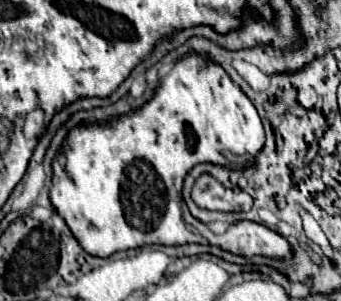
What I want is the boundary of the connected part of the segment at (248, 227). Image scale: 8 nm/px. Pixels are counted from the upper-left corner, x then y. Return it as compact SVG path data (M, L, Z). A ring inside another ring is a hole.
M190 54L174 64L170 74L166 74L154 94L154 98L144 104L140 110L124 114L116 120L116 128L106 124L88 124L74 128L66 140L70 150L58 154L52 162L54 176L50 188L50 200L56 212L64 218L72 230L78 244L90 256L108 258L118 250L130 250L140 246L182 246L182 244L212 244L226 252L250 258L266 256L274 260L286 260L294 256L294 250L286 238L278 232L254 224L254 222L236 222L230 224L222 236L216 236L208 226L196 220L184 198L182 184L186 174L196 164L220 164L224 168L248 168L254 164L258 152L264 148L264 128L262 120L248 100L248 96L230 80L222 66L208 62L202 54Z

